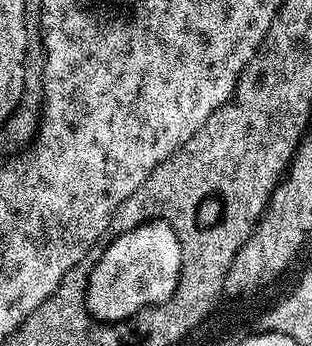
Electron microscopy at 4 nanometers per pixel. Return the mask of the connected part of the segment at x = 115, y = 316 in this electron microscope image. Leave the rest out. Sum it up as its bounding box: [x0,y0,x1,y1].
[87,218,185,325]

